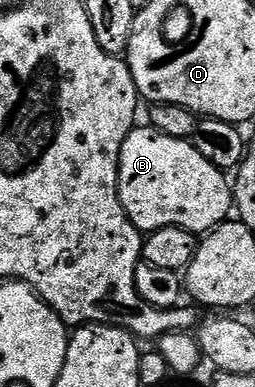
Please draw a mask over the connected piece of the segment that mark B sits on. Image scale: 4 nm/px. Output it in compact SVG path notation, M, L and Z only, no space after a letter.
M135 126L124 138L124 146L118 159L118 197L124 206L127 218L138 227L138 231L149 234L167 228L180 226L195 234L213 232L232 212L232 184L227 173L212 166L190 140L168 138L149 126Z

